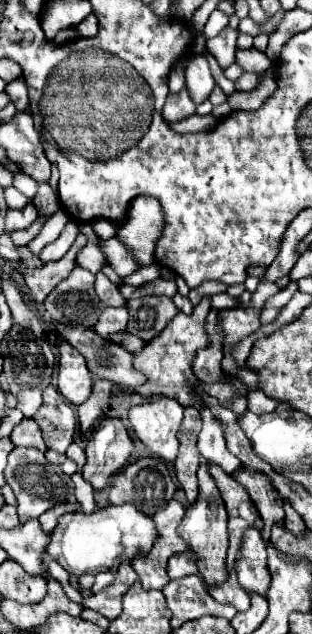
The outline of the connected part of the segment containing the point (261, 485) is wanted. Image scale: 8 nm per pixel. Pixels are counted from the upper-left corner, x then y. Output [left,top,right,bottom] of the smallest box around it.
[234,467,284,545]

